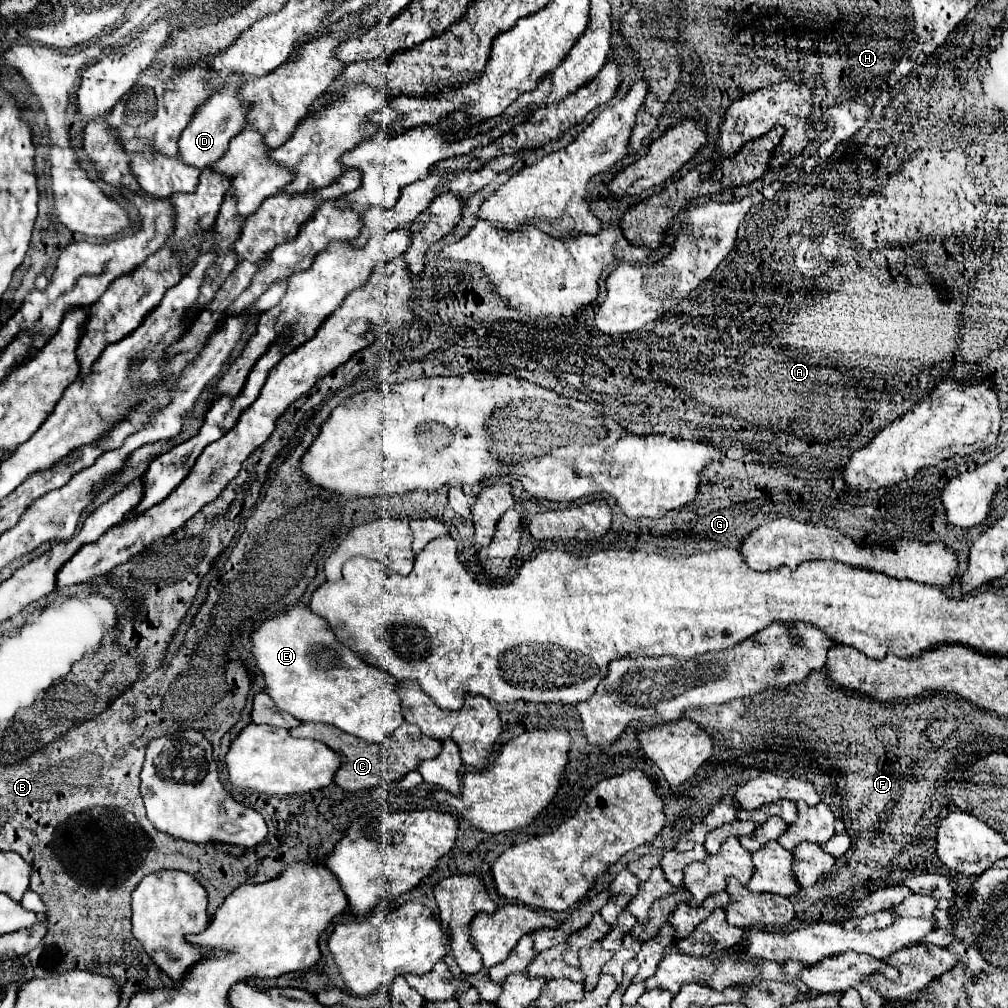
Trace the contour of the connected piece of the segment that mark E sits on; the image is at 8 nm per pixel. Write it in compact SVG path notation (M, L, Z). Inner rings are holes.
M295 605L277 617L265 619L251 631L249 641L255 669L265 681L265 693L277 709L295 719L327 723L369 743L383 743L405 721L395 679L337 643L325 619L309 613L307 607Z

